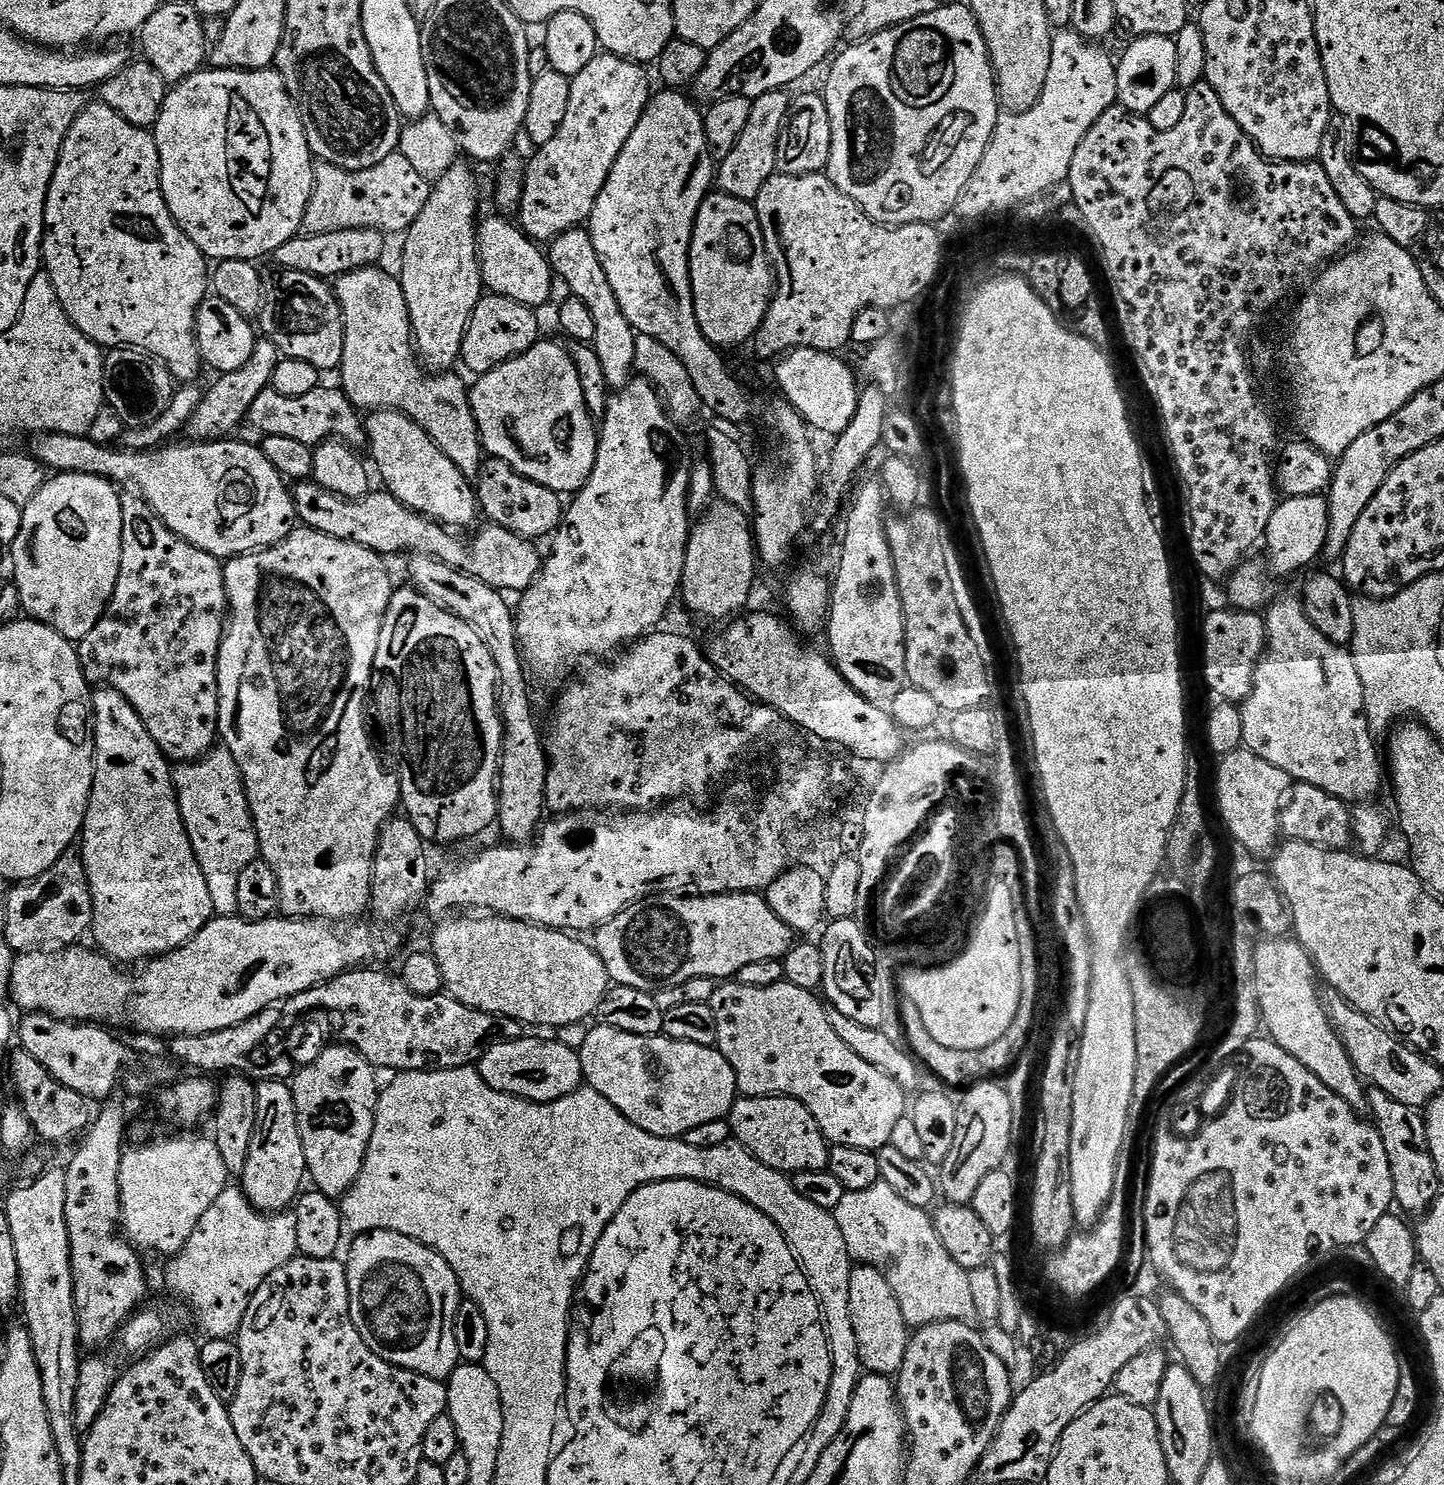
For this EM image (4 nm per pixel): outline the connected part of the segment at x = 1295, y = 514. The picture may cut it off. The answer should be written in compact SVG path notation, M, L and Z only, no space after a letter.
M1323 495L1289 496L1277 503L1274 514L1270 514L1270 522L1264 531L1263 547L1268 547L1268 564L1280 576L1292 576L1303 570L1307 564L1321 559L1324 551L1324 539L1328 537L1328 502Z

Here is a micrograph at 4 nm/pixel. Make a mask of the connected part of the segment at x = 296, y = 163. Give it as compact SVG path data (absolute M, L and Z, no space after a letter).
M212 68L194 73L169 91L162 106L162 114L154 126L154 135L158 146L163 197L168 200L171 216L176 219L176 224L202 250L205 259L212 262L228 259L256 262L259 256L271 257L278 250L278 246L290 242L300 232L300 223L306 214L306 206L310 202L314 186L314 157L308 145L306 130L302 126L302 118L279 72Z

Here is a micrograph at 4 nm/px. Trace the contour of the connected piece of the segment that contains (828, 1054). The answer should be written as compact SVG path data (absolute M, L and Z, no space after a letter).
M724 982L717 987L714 998L712 999L712 1009L714 1010L714 1022L718 1022L718 1038L716 1039L716 1047L720 1053L726 1058L726 1062L730 1062L730 1066L734 1070L734 1078L736 1079L736 1091L741 1097L745 1096L789 1096L798 1102L802 1102L802 1106L806 1106L806 1110L810 1110L810 1114L814 1118L814 1122L818 1122L820 1132L829 1145L841 1144L842 1146L854 1146L861 1148L867 1152L876 1152L877 1150L890 1145L890 1133L894 1130L894 1125L898 1122L898 1118L906 1115L906 1100L904 1104L905 1089L898 1086L898 1082L894 1082L894 1078L886 1078L886 1074L882 1074L882 1070L874 1070L874 1066L870 1066L870 1062L862 1062L862 1058L858 1058L850 1047L846 1046L838 1038L838 1034L834 1032L827 1018L828 1008L822 1003L821 997L816 992L807 992L806 990L798 990L798 986L781 982L774 986L766 986L765 988L744 988L735 982Z

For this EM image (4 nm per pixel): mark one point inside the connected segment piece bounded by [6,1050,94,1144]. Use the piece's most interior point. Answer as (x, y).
(57, 1114)

